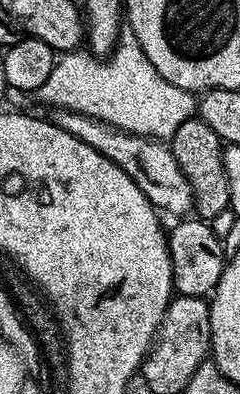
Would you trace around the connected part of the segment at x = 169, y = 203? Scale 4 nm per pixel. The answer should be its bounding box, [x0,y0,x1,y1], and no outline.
[47,106,193,218]

